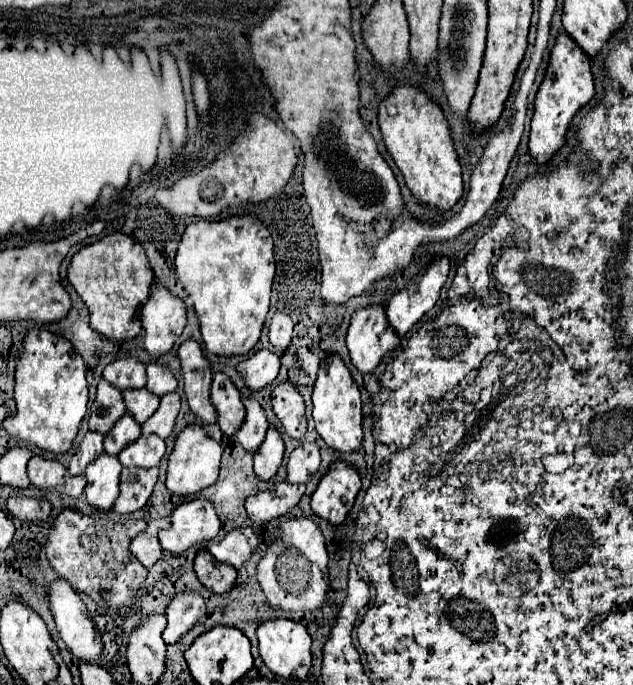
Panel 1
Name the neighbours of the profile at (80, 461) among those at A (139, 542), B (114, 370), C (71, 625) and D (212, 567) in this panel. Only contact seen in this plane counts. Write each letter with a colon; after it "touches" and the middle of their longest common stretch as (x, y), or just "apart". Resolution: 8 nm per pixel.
A: apart
B: apart
C: apart
D: apart

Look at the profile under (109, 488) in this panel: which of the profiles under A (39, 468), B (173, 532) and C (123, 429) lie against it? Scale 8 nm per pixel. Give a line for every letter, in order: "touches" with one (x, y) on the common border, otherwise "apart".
A: touches (85, 484)
B: apart
C: touches (110, 453)

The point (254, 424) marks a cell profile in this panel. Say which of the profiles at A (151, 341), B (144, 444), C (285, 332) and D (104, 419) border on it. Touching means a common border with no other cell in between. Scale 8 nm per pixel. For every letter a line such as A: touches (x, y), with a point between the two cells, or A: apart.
A: apart
B: apart
C: apart
D: apart

